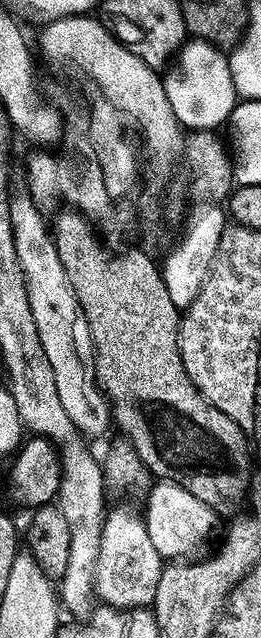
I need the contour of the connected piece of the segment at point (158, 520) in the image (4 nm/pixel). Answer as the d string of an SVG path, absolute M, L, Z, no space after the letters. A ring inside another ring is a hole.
M157 481L149 489L146 499L148 502L146 510L144 509L144 519L147 533L150 534L150 542L164 560L189 557L186 555L192 553L211 534L218 519L212 508L199 501L180 484Z

